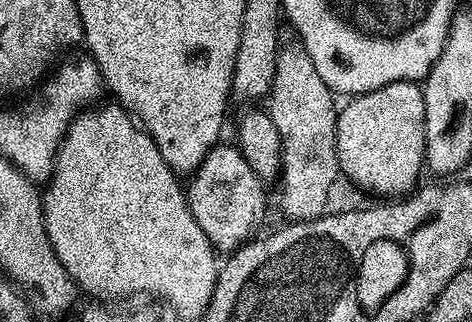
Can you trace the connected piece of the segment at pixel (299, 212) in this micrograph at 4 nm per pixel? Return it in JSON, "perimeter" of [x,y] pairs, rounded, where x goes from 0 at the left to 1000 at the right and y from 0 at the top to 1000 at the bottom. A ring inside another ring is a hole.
{"perimeter":[[[636,130],[600,134],[589,152],[585,230],[572,270],[568,345],[593,413],[597,528],[589,634],[614,689],[665,683],[693,668],[691,630],[708,568],[720,559],[712,391],[718,339],[708,335],[710,289],[669,230],[669,202],[653,180],[653,155]]]}

